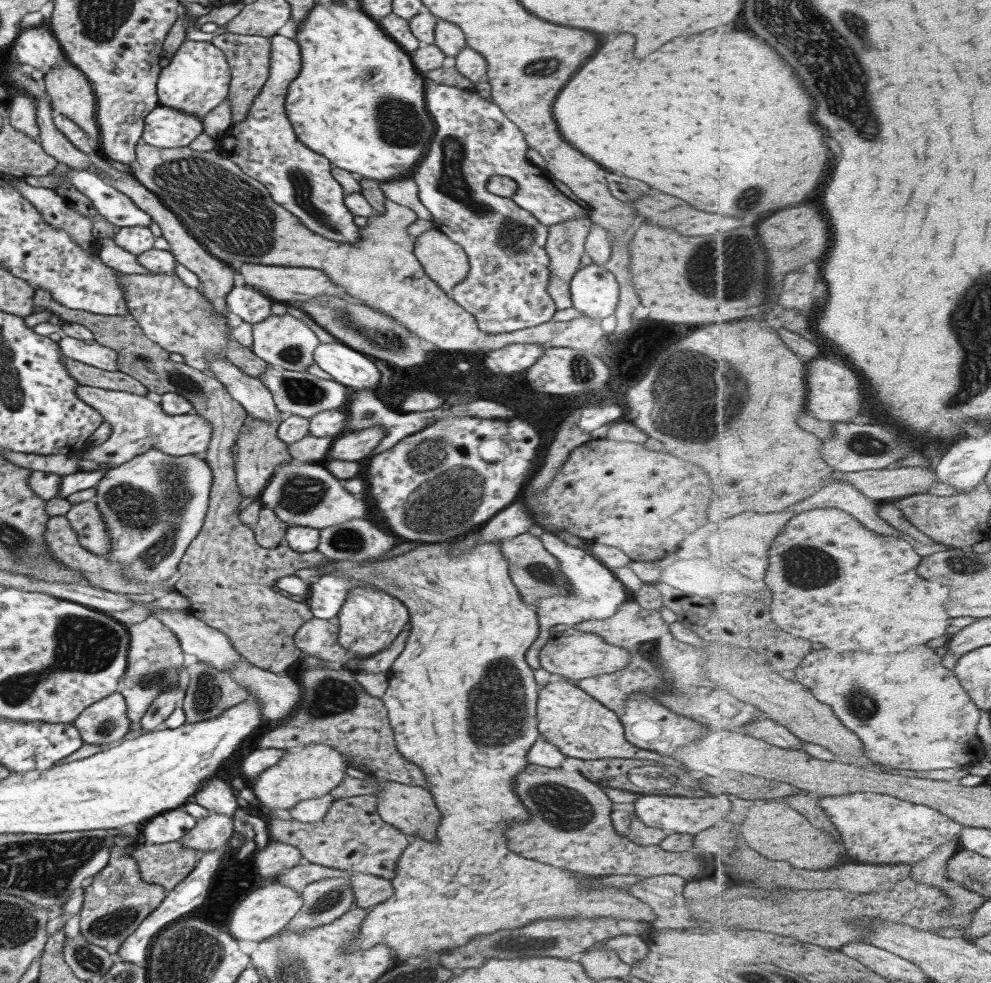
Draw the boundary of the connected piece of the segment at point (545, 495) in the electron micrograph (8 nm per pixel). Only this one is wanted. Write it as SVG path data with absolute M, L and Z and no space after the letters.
M606 438L591 439L569 454L569 457L554 477L554 480L550 484L547 484L539 494L530 496L529 488L525 487L521 498L529 506L529 511L536 524L544 528L548 533L565 530L594 546L606 544L618 548L622 550L631 561L656 560L656 558L662 558L666 552L674 552L672 548L676 548L680 540L684 540L692 530L696 530L696 528L700 528L702 524L706 524L706 506L708 506L708 502L710 502L710 498L712 498L712 482L710 482L710 478L706 476L706 472L704 472L700 466L690 464L690 462L684 462L684 460L676 460L676 458L672 458L672 456L668 456L668 454L660 454L660 452L660 450L652 451L646 449L643 444L625 444Z

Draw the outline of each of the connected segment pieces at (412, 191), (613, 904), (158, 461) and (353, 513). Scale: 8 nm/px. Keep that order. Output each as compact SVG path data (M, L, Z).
M413 176L404 179L393 180L379 183L383 196L388 201L400 204L401 206L412 209L418 218L424 220L434 220L431 211L426 209L418 198L418 185Z
M455 542L443 543L426 543L417 545L416 548L384 560L383 562L374 563L354 563L351 561L332 561L324 563L322 566L317 566L315 569L320 574L332 575L344 573L348 577L356 578L360 584L376 587L382 589L388 594L395 596L409 612L409 622L412 625L410 634L405 642L405 649L396 657L393 665L388 670L389 680L388 689L381 696L382 702L385 704L389 723L393 728L397 749L401 752L405 759L416 764L425 772L427 781L430 782L428 790L432 792L440 812L442 812L442 824L438 826L438 842L430 844L430 842L422 842L423 838L419 836L408 836L410 846L404 850L404 854L398 860L398 870L396 870L396 878L392 880L392 886L396 890L396 894L392 896L392 900L386 900L382 904L377 904L370 907L368 916L362 921L360 932L355 940L351 940L345 944L343 949L345 951L359 951L360 949L367 949L374 947L375 944L384 945L391 948L391 955L395 956L398 964L406 962L427 962L427 956L430 952L449 951L456 947L466 944L470 939L476 938L478 935L491 935L499 930L508 930L511 928L518 928L526 926L535 920L542 919L593 919L598 917L616 917L617 919L630 919L636 922L636 926L644 930L650 928L650 918L654 918L652 914L655 912L650 910L646 903L642 904L640 899L632 898L632 894L625 889L616 889L614 887L584 887L584 883L590 886L589 880L592 877L580 875L578 872L570 872L555 866L541 863L537 860L524 860L523 856L518 856L514 852L510 852L506 848L506 838L504 838L504 830L506 826L510 826L512 820L528 820L528 812L522 806L522 802L518 800L518 796L512 790L514 778L519 775L529 763L527 761L527 754L530 747L539 740L541 736L538 728L537 719L537 700L539 695L539 687L534 680L535 669L530 668L526 662L526 651L531 647L531 644L536 640L539 635L539 622L538 616L533 606L526 605L521 599L520 593L516 586L510 580L508 574L508 560L502 556L500 552L501 542L480 542L480 544L472 545L472 548L460 552L454 549Z
M158 449L147 450L144 454L139 454L124 464L112 466L107 471L104 478L99 480L99 484L95 486L97 493L93 499L100 509L101 515L104 517L109 535L111 536L110 553L105 556L106 560L120 563L120 566L122 566L122 578L124 580L134 580L138 584L151 584L152 586L156 586L156 584L164 584L166 580L170 580L177 575L178 563L182 561L182 556L186 553L188 545L192 543L192 540L196 539L196 535L203 527L204 519L207 515L207 508L209 507L209 492L211 491L212 481L212 471L204 459L198 458L195 454L186 456L166 455L165 452Z
M287 462L275 468L273 477L260 496L263 507L268 507L289 527L306 526L319 531L352 519L368 516L368 505L363 498L350 494L341 479L336 478L323 463Z

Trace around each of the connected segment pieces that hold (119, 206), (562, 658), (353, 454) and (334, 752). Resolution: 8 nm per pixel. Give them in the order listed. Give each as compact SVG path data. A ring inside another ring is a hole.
M67 166L67 171L64 170L64 172L58 175L50 174L46 176L27 176L24 178L24 181L28 185L48 189L54 189L58 183L64 183L64 181L66 181L66 183L70 183L82 192L82 194L88 197L88 199L90 199L94 209L96 209L100 216L103 216L106 221L110 222L110 224L113 224L117 228L131 226L149 227L150 223L153 221L151 216L140 210L140 208L137 208L126 194L119 192L119 190L116 190L116 188L112 185L106 183L102 177L99 177L96 173L92 173L90 171L69 170Z
M578 630L552 635L541 648L539 659L541 668L551 674L558 674L572 682L586 678L610 675L628 666L629 652L622 647L608 644L599 634L587 633Z
M382 425L342 434L334 439L331 450L327 454L327 462L330 460L359 461L362 458L370 458L373 450L386 435L387 430Z
M316 742L286 749L284 756L274 766L267 768L253 781L256 804L268 810L288 811L303 800L320 798L336 788L347 775L349 767L343 754L334 745Z

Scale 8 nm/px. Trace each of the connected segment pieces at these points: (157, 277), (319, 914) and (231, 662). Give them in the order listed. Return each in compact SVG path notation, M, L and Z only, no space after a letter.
M117 274L119 285L125 290L125 297L132 315L141 326L144 336L160 345L169 353L184 356L184 363L196 370L204 372L209 369L209 362L205 359L207 352L225 354L226 337L231 332L228 320L221 315L209 300L197 288L190 288L177 274Z
M324 878L301 892L303 905L282 931L298 932L324 926L340 918L355 902L348 878Z
M190 609L175 612L166 610L153 616L176 635L181 649L186 654L194 654L200 662L217 668L218 672L228 672L234 682L238 682L242 688L246 688L249 694L254 696L254 699L258 699L261 702L261 714L264 716L264 721L283 722L297 708L297 702L301 699L298 682L286 674L275 674L248 663L223 632L192 616Z

